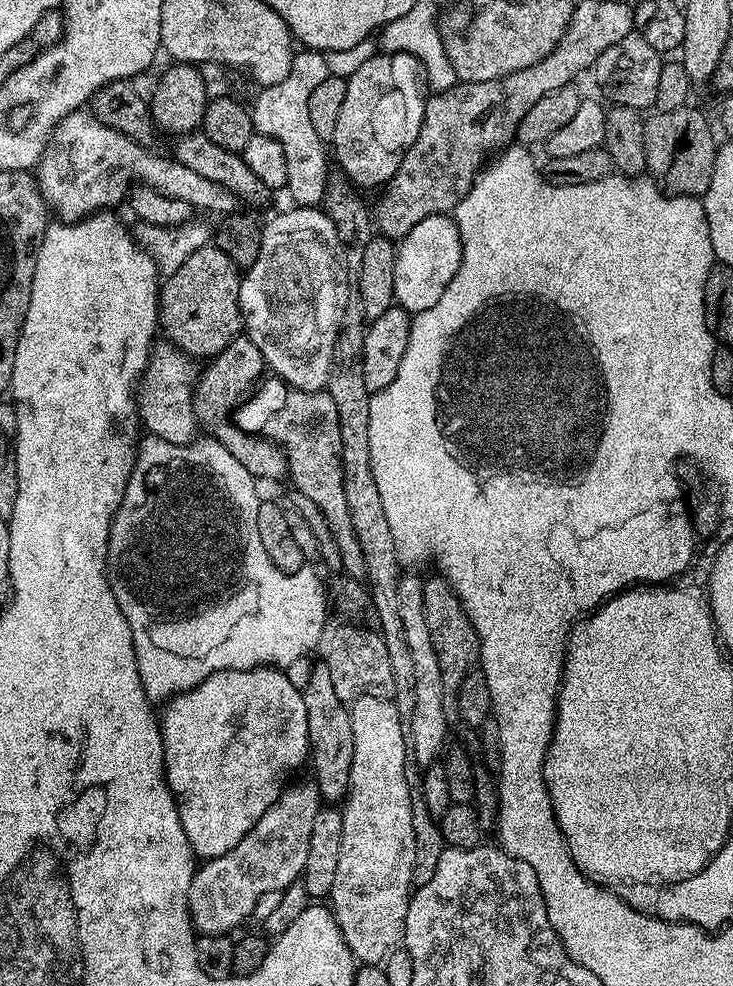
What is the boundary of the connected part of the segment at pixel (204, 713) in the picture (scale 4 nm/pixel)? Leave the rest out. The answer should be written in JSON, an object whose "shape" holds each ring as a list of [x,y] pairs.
{"shape":[[[261,666],[246,670],[215,672],[213,676],[203,680],[197,688],[191,688],[189,692],[171,697],[164,706],[164,716],[162,712],[159,717],[160,733],[164,743],[164,777],[168,780],[172,796],[176,800],[176,809],[180,815],[182,830],[186,830],[186,838],[190,842],[193,853],[204,860],[212,860],[216,856],[234,850],[234,846],[238,846],[238,842],[242,842],[242,838],[246,838],[246,834],[250,834],[250,830],[254,830],[258,818],[262,818],[262,814],[266,814],[266,810],[270,810],[270,806],[274,806],[274,802],[289,783],[290,777],[288,775],[295,768],[302,767],[303,764],[305,767],[310,756],[310,745],[306,730],[304,694],[303,691],[294,688],[284,670],[276,666]]]}

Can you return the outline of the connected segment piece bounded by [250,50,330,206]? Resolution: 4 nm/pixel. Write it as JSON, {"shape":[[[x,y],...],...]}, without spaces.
{"shape":[[[315,50],[297,51],[292,57],[290,74],[286,74],[282,82],[261,87],[256,101],[250,104],[253,129],[259,135],[282,142],[282,150],[286,153],[286,192],[292,195],[291,203],[296,206],[319,205],[328,185],[330,156],[325,141],[314,134],[314,126],[310,122],[310,94],[314,94],[321,82],[326,82],[328,75],[325,53]]]}

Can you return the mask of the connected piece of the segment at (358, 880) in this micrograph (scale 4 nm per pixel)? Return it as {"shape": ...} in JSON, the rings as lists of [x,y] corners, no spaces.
{"shape":[[[363,696],[350,704],[350,726],[354,726],[354,762],[350,766],[350,786],[346,803],[342,811],[342,851],[338,854],[338,870],[334,873],[334,886],[330,897],[332,915],[336,917],[338,926],[344,935],[346,946],[357,961],[364,966],[376,966],[388,959],[392,949],[397,947],[404,939],[408,901],[413,891],[412,867],[414,866],[414,823],[411,822],[410,790],[405,775],[406,748],[403,745],[402,721],[399,717],[396,703],[392,698],[370,698]]]}

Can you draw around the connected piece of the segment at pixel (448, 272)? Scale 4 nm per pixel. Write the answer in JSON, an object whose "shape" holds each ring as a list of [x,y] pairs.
{"shape":[[[448,214],[422,218],[422,222],[418,222],[418,226],[414,226],[414,230],[410,230],[410,234],[406,234],[396,244],[395,303],[410,314],[430,310],[430,306],[434,306],[434,302],[442,298],[442,290],[450,286],[450,278],[458,274],[461,262],[462,242],[455,219]]]}

